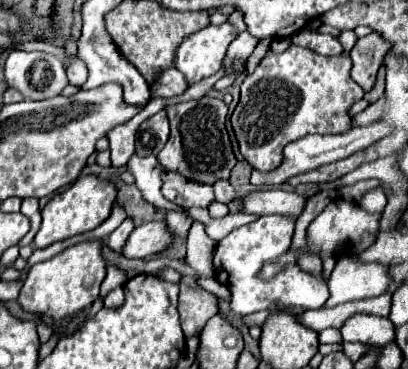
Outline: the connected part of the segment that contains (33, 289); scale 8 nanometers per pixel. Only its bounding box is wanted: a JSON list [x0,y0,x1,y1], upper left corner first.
[18,240,106,322]

